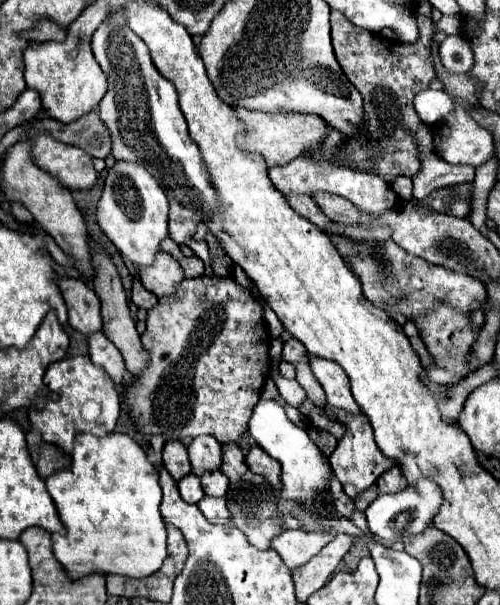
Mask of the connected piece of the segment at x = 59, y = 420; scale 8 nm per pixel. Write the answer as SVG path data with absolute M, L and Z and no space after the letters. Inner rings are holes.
M73 356L73 358L63 358L55 364L51 364L45 372L45 384L49 386L51 392L59 394L59 400L47 400L45 406L39 408L29 408L29 421L41 434L43 440L63 448L67 454L73 452L73 444L75 444L75 436L83 430L91 430L93 434L109 434L113 432L119 412L121 412L121 396L115 388L115 382L109 380L107 372L103 368L97 368L89 356ZM85 402L97 402L101 406L101 416L97 422L89 424L81 418L81 406Z

